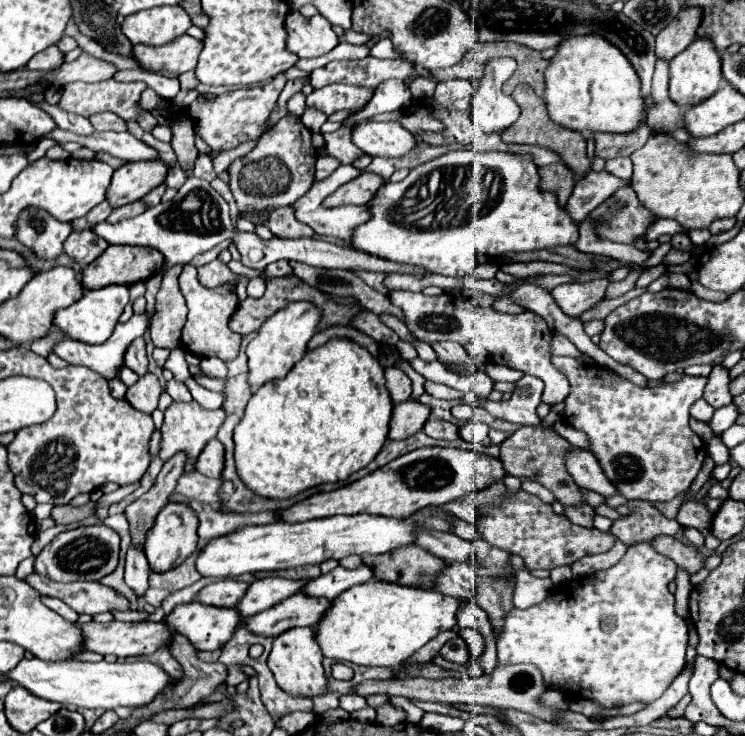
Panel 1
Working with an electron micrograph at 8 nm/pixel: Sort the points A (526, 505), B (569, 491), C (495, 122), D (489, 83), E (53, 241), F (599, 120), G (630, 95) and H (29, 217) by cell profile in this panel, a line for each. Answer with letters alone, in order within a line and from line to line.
A
B
C D
E H
F G

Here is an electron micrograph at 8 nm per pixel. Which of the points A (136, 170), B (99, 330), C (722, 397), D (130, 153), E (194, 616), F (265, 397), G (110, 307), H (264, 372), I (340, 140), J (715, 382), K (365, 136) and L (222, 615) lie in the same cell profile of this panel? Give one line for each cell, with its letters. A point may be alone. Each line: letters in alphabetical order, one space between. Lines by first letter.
A
B G
C J
D
E L
F
H
I
K

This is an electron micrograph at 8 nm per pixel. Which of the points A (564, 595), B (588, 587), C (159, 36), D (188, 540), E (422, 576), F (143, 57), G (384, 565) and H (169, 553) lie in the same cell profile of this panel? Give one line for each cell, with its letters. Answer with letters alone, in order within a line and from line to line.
A B
C
D H
E G
F

